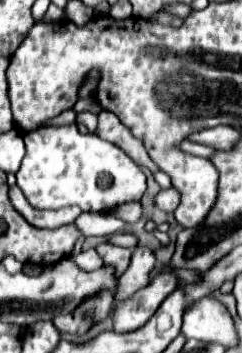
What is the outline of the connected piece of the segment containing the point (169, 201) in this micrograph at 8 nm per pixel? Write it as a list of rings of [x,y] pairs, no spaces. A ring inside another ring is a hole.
[[[171,187],[171,189],[159,191],[159,195],[155,197],[155,203],[157,203],[157,207],[163,209],[163,211],[175,211],[177,205],[179,205],[179,199],[181,199],[181,195],[177,195],[175,187]]]

